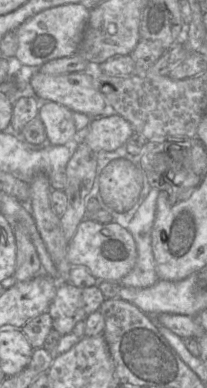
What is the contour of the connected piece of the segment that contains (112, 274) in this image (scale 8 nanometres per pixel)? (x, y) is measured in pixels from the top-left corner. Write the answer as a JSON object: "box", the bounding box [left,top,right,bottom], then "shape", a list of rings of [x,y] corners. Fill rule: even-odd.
{"box":[67,219,136,282],"shape":[[[84,219],[69,241],[67,259],[72,266],[85,266],[98,281],[119,282],[135,265],[136,243],[131,233],[115,222],[98,223]]]}

